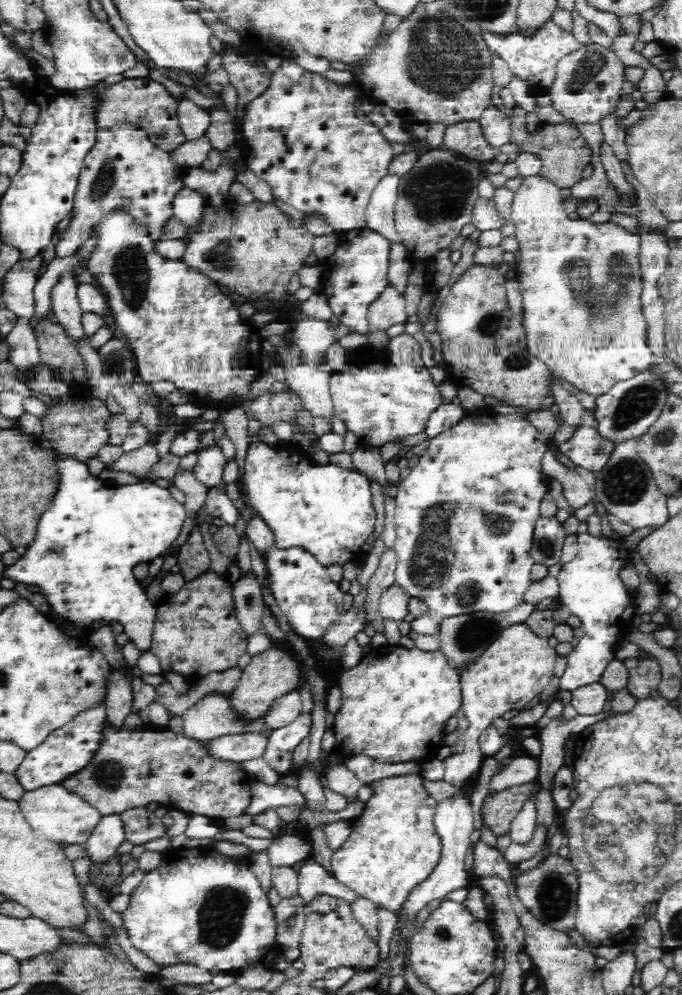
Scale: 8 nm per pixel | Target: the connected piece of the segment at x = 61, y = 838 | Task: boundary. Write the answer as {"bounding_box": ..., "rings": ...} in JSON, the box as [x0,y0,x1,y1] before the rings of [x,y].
{"bounding_box":[18,784,103,844],"rings":[[[61,784],[41,786],[36,790],[25,791],[18,800],[21,813],[32,831],[40,838],[52,839],[57,843],[84,844],[103,818],[99,810],[82,799],[78,793]]]}

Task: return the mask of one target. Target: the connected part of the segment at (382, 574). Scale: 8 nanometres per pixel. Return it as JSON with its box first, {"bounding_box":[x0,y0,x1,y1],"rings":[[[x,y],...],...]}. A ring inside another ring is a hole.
{"bounding_box":[364,546,397,626],"rings":[[[394,546],[392,548],[386,548],[386,552],[380,556],[378,568],[372,575],[369,583],[366,586],[366,609],[368,609],[368,620],[364,624],[370,626],[371,622],[379,614],[379,600],[381,594],[390,586],[395,584],[395,570],[397,567],[396,552],[394,552]]]}

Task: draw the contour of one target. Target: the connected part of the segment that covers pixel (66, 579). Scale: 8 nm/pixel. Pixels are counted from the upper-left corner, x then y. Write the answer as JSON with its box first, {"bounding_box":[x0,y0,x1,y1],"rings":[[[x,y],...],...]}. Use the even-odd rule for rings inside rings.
{"bounding_box":[6,447,186,652],"rings":[[[54,447],[48,448],[45,453],[51,456],[57,470],[58,486],[37,518],[32,542],[21,550],[15,564],[6,567],[6,576],[37,589],[50,608],[47,619],[56,630],[63,631],[69,642],[79,644],[79,648],[85,646],[94,650],[90,636],[112,622],[120,622],[129,640],[141,652],[148,651],[157,610],[147,599],[140,580],[134,577],[132,570],[138,564],[148,564],[158,558],[178,538],[186,520],[184,505],[177,502],[167,488],[157,486],[153,481],[140,480],[137,484],[118,486],[110,480],[92,476],[88,465],[76,456],[66,455]]]}

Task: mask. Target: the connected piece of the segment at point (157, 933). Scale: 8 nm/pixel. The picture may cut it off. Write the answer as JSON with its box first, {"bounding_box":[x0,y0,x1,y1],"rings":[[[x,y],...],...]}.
{"bounding_box":[122,846,281,975],"rings":[[[210,846],[171,848],[163,855],[160,866],[145,873],[142,882],[132,891],[128,908],[122,912],[132,945],[160,969],[176,964],[192,964],[208,971],[235,975],[252,968],[273,970],[274,961],[281,955],[276,942],[276,913],[247,861],[220,854]]]}

